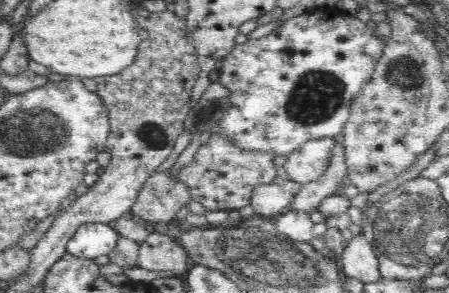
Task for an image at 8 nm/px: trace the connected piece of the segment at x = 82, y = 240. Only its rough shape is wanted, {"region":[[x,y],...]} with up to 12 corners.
{"region":[[85,223],[67,252],[93,260],[114,251],[121,235],[107,223]]}

